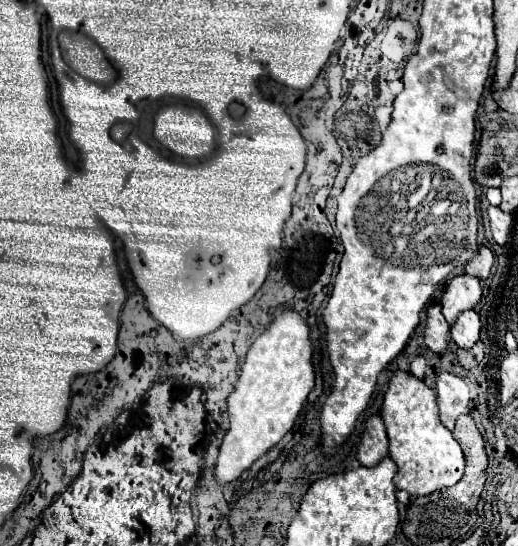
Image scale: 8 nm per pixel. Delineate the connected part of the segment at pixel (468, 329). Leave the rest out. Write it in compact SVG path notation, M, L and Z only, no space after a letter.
M475 310L463 312L463 316L459 316L459 320L457 320L457 324L451 326L451 338L463 350L473 348L475 342L479 340L479 334L481 334L481 318Z

